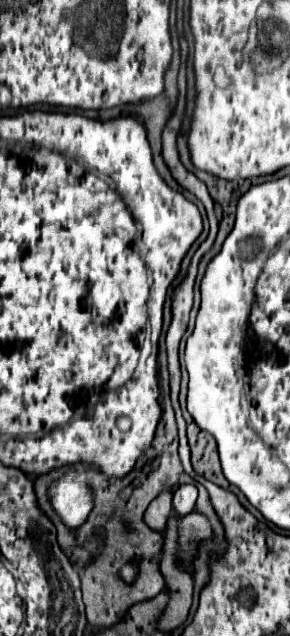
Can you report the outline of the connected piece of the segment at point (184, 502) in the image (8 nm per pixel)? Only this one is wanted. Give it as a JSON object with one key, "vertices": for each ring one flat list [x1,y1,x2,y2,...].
{"vertices":[[180,485,176,491,174,491,174,511,178,515,188,515,194,511,194,505,196,505,196,499,198,499,198,489,196,485]]}

